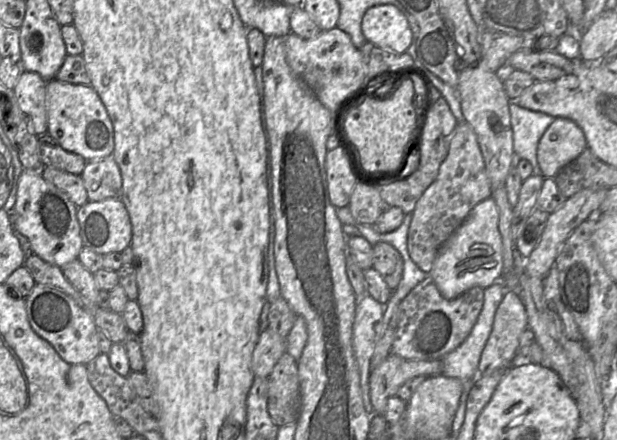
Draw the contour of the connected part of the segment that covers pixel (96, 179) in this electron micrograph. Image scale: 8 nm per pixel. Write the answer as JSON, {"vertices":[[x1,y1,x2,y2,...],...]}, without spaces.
{"vertices":[[112,154,101,159,88,160,81,177,87,190,88,201,121,198,122,176]]}

